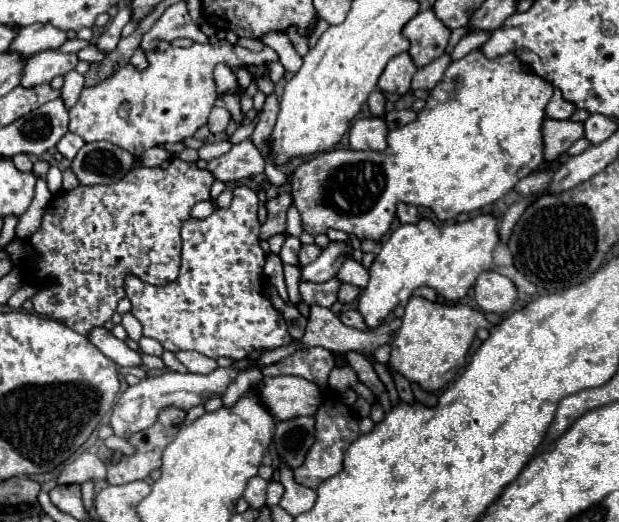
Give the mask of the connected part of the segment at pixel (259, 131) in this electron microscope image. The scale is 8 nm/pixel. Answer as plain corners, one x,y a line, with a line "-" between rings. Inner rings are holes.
270,94
270,96
266,96
264,110
258,116
258,122
256,122
256,128
252,134
252,140
256,140
256,146
260,150
264,148
264,142
276,124
276,116
278,116
278,98
276,98
276,94

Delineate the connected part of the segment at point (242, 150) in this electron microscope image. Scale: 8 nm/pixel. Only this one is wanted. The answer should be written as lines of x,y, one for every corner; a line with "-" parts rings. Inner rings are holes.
252,140
234,144
228,154
208,162
206,170
220,182
236,182
264,172
264,158

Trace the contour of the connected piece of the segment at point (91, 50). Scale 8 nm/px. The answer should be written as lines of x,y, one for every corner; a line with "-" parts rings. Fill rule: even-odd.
86,46
76,56
78,56
78,60
86,60
86,62
100,62
104,58
104,54
96,46

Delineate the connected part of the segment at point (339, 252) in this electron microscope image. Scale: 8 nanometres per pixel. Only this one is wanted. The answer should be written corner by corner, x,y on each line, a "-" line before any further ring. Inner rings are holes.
332,242
328,248
324,248
320,252
320,256
312,264
308,264
300,270
300,280
314,282
314,284
328,282
330,278
334,278
334,274
342,266
342,262
346,258
350,258
350,254
352,254
352,248
348,244

